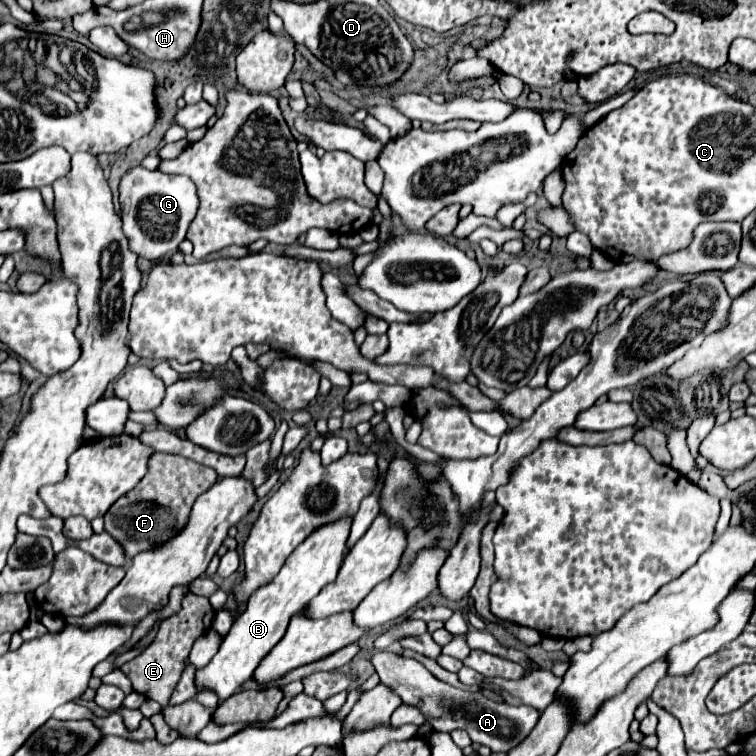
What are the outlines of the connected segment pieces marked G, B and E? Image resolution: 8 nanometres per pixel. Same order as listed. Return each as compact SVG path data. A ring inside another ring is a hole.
M144 167L128 169L120 179L120 215L122 229L130 239L130 249L148 261L174 253L186 239L186 231L196 215L198 197L194 183L184 175L148 171Z
M340 519L336 523L324 525L316 529L282 565L280 573L264 587L252 593L248 607L234 621L232 629L224 637L220 651L212 657L212 661L196 669L196 689L212 691L220 701L226 701L234 693L242 689L242 685L252 679L258 663L272 651L272 647L284 637L292 615L300 613L310 599L314 599L324 585L332 583L342 565L342 557L346 551L346 539L350 533L350 519Z
M186 593L184 599L182 599L182 609L176 615L162 621L162 625L158 629L158 635L152 641L152 645L148 649L144 649L136 659L132 659L132 661L128 661L120 667L124 671L124 675L132 681L134 691L142 693L148 699L154 699L162 707L166 707L168 699L170 699L170 695L172 695L182 671L184 671L184 659L188 657L188 653L192 649L192 643L200 635L210 631L214 615L216 615L216 611L212 609L212 605L208 603L206 597Z

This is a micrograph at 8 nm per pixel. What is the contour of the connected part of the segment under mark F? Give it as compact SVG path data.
M156 451L152 459L148 459L148 473L142 481L108 509L104 519L106 531L124 547L128 561L142 551L152 551L182 531L190 519L194 499L208 491L208 487L216 483L216 477L216 471L192 459Z

